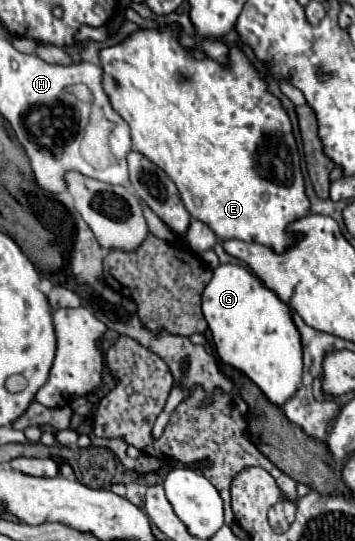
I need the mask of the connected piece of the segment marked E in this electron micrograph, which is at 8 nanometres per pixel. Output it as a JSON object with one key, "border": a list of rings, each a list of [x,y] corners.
{"border":[[[174,22],[174,24],[166,24],[162,28],[138,28],[136,32],[128,34],[122,42],[102,48],[100,50],[100,64],[102,64],[102,88],[112,104],[112,108],[124,118],[124,122],[130,126],[130,136],[132,136],[132,148],[138,150],[140,154],[144,154],[148,160],[152,160],[158,168],[162,168],[172,182],[176,184],[180,198],[186,206],[186,210],[190,212],[192,218],[206,222],[220,240],[228,240],[228,238],[238,238],[244,242],[258,242],[264,246],[274,248],[276,252],[282,252],[284,248],[288,248],[296,236],[286,232],[286,226],[298,218],[302,218],[304,214],[308,214],[310,210],[310,202],[304,194],[304,178],[302,178],[302,170],[300,170],[300,156],[298,156],[298,148],[296,148],[296,140],[294,140],[294,132],[292,132],[292,122],[288,112],[282,108],[282,102],[268,92],[268,84],[266,80],[260,76],[260,72],[256,70],[256,66],[252,64],[252,60],[244,54],[244,50],[240,46],[230,48],[228,50],[228,64],[220,64],[212,58],[194,58],[190,48],[184,48],[180,44],[180,32],[182,28]]]}

